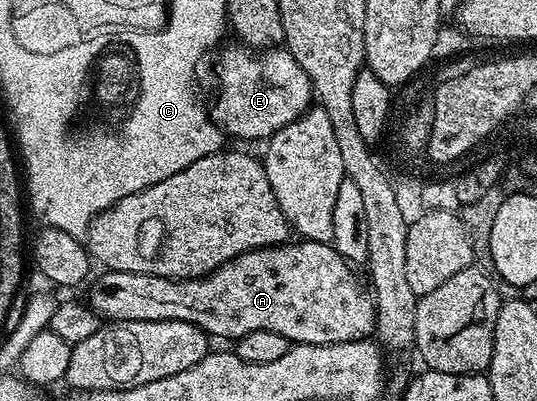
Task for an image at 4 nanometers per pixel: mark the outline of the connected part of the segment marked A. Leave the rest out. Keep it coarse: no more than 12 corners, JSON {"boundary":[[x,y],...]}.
{"boundary":[[331,243],[246,251],[199,279],[104,270],[107,321],[292,344],[375,329]]}

